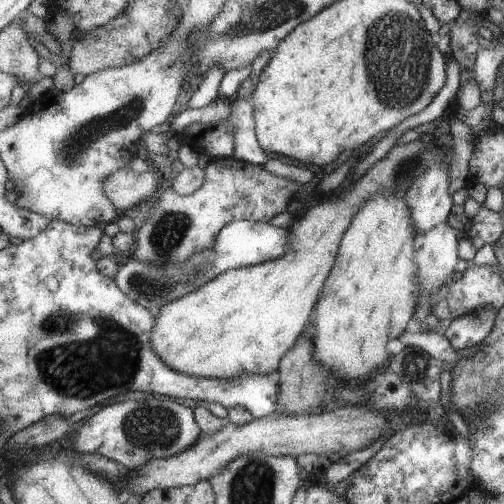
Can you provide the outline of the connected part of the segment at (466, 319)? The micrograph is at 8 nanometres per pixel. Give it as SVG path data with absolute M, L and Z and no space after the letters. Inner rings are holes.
M483 308L483 312L473 312L452 322L444 332L455 351L482 344L491 336L497 318L495 308Z

